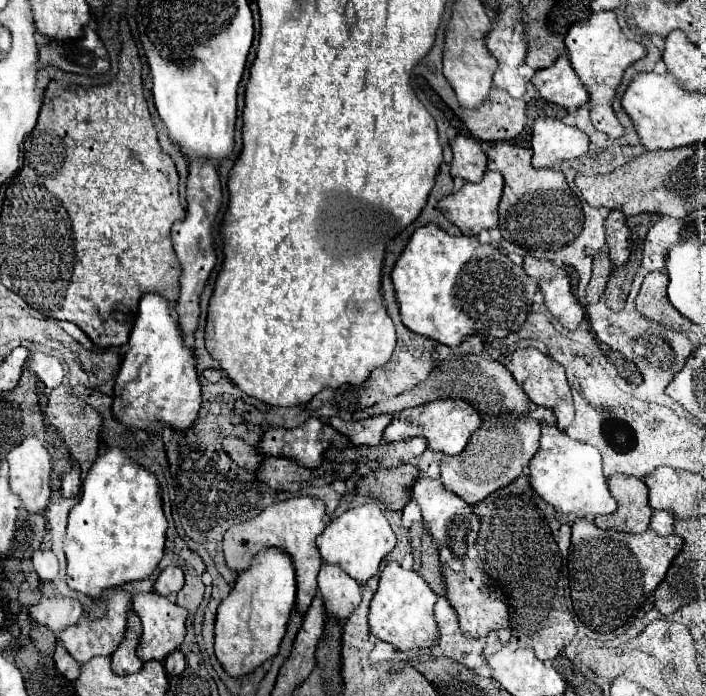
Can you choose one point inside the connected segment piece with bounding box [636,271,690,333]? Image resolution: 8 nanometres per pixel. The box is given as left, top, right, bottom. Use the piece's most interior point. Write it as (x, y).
(651, 302)

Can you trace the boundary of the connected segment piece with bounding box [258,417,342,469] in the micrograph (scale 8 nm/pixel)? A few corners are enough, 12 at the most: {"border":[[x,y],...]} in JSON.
{"border":[[310,417],[296,429],[268,429],[258,451],[318,467],[342,439]]}

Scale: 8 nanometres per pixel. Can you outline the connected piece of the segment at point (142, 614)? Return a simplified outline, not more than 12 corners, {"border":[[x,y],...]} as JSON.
{"border":[[134,595],[144,627],[136,655],[164,661],[184,643],[184,607]]}

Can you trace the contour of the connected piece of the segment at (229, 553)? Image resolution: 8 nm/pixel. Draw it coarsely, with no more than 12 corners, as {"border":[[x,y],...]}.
{"border":[[292,497],[224,535],[226,565],[242,573],[268,547],[296,571],[296,609],[318,591],[314,541],[324,503]]}

